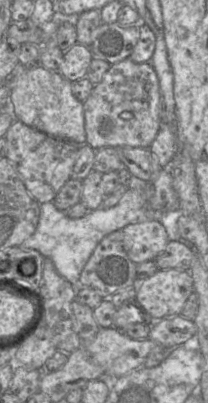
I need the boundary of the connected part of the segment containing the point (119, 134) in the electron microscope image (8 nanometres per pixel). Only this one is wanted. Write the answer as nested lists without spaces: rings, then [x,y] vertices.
[[[130,58],[122,60],[118,63],[112,64],[109,70],[106,72],[103,80],[94,85],[91,94],[83,102],[84,118],[85,118],[85,132],[86,132],[86,144],[94,150],[99,150],[105,147],[120,148],[120,147],[134,147],[134,148],[149,148],[156,135],[158,134],[162,126],[162,94],[160,90],[158,76],[150,62],[136,63]]]

